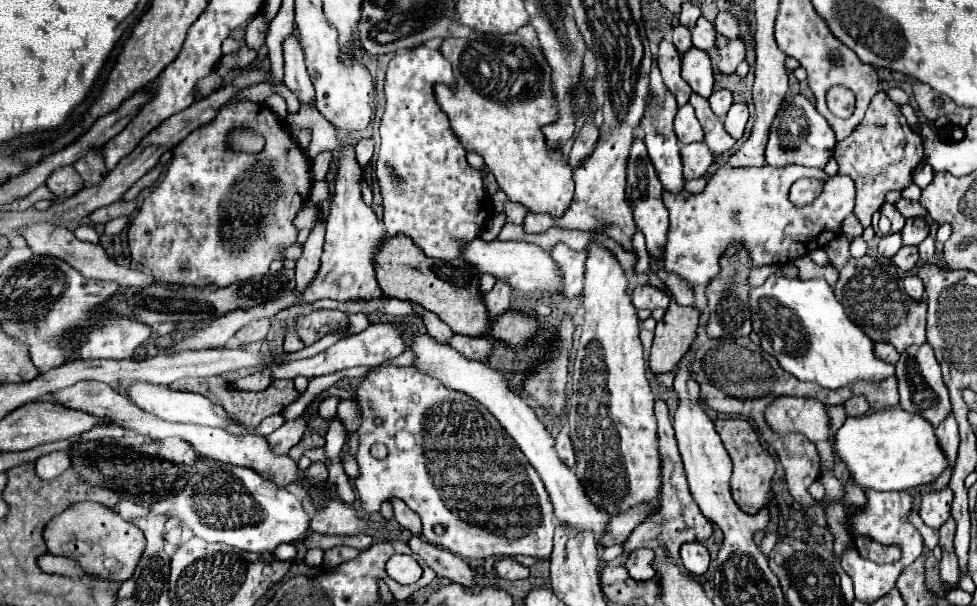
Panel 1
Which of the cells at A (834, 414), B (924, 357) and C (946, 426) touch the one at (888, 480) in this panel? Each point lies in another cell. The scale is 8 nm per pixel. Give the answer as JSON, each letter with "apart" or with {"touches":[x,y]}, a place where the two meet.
{"A":{"touches":[838,428]},"B":{"touches":[918,415]},"C":{"touches":[941,447]}}

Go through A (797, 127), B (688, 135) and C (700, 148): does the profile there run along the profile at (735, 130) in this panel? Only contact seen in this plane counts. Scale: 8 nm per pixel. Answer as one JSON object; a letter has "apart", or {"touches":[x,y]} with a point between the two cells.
{"A":"apart","B":"apart","C":"apart"}

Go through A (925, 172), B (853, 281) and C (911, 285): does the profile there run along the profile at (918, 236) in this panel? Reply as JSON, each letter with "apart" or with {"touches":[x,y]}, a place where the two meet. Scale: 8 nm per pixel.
{"A":"apart","B":"apart","C":"apart"}

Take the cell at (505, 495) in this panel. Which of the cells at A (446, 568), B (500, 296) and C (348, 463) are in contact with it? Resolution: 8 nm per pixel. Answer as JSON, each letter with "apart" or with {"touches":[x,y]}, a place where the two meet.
{"A":{"touches":[443,548]},"B":"apart","C":{"touches":[358,467]}}

